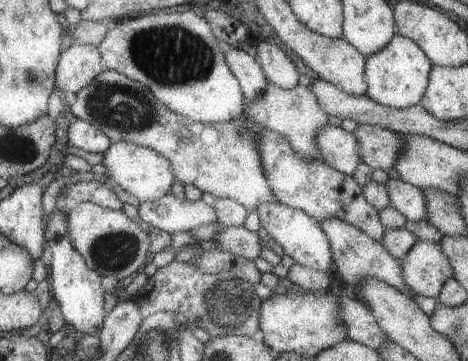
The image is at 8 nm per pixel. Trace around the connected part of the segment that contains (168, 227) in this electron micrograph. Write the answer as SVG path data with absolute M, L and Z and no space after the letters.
M172 192L156 201L141 202L138 215L145 226L151 225L169 235L219 223L213 205L203 200L180 199Z

